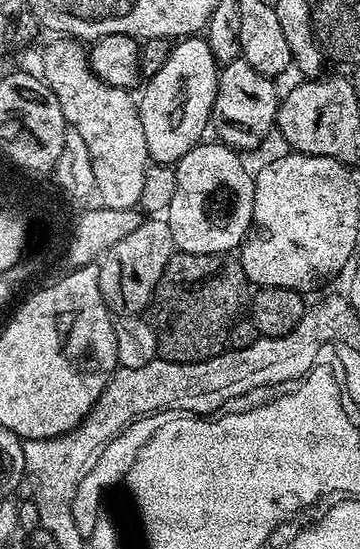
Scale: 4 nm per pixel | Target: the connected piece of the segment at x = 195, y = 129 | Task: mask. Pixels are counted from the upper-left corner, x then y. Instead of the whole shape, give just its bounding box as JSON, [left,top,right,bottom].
[138,36,219,165]

